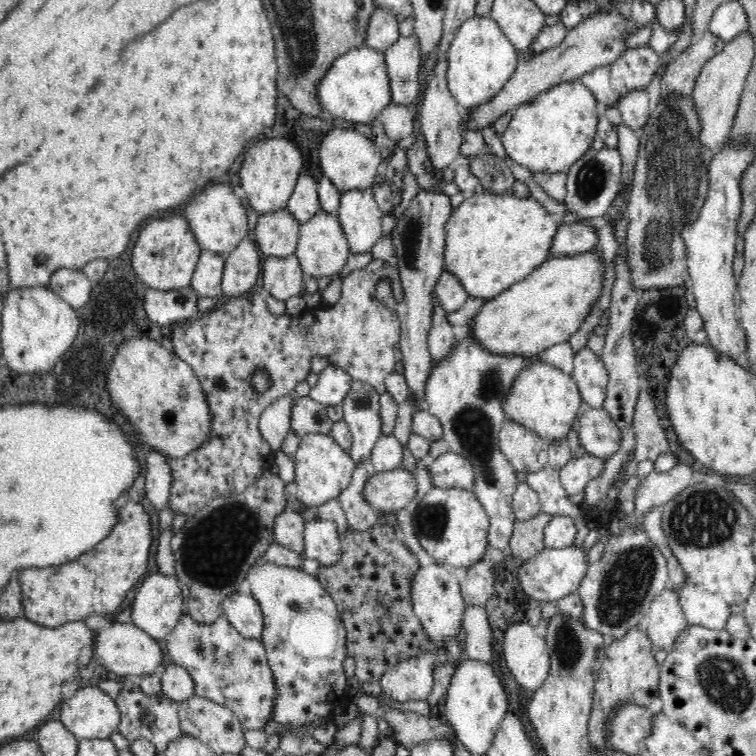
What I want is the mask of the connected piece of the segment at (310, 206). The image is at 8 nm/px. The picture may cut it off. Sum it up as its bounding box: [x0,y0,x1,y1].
[287,176,321,224]

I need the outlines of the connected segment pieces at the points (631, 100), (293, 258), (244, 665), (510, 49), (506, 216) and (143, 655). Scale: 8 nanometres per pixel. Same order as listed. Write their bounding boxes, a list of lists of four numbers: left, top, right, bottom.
[[617,90,650,131],[261,255,305,302],[165,613,280,732],[444,15,518,109],[443,191,599,299],[92,621,163,679]]

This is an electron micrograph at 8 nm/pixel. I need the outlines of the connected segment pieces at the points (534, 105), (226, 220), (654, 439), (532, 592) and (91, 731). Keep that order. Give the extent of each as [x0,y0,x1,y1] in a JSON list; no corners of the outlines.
[[501,79,597,174],[181,184,248,255],[633,389,670,463],[517,546,588,605],[60,686,121,741]]

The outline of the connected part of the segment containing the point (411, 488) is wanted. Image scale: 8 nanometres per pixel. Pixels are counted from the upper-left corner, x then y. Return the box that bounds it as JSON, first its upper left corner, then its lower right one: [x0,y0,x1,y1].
[360,465,416,518]

